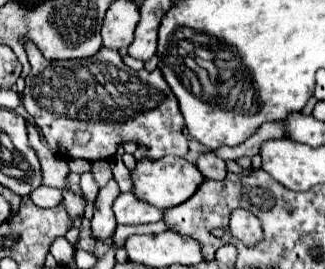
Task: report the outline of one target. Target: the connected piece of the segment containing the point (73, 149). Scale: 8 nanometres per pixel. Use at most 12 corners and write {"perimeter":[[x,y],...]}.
{"perimeter":[[27,37],[21,103],[65,159],[185,157],[159,69],[109,47],[47,61]]}

